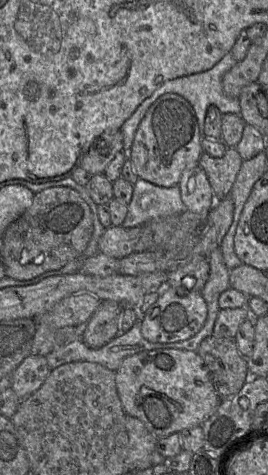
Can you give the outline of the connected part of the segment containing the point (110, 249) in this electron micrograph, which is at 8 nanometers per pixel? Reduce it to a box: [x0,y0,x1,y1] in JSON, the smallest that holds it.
[99,226,142,259]

